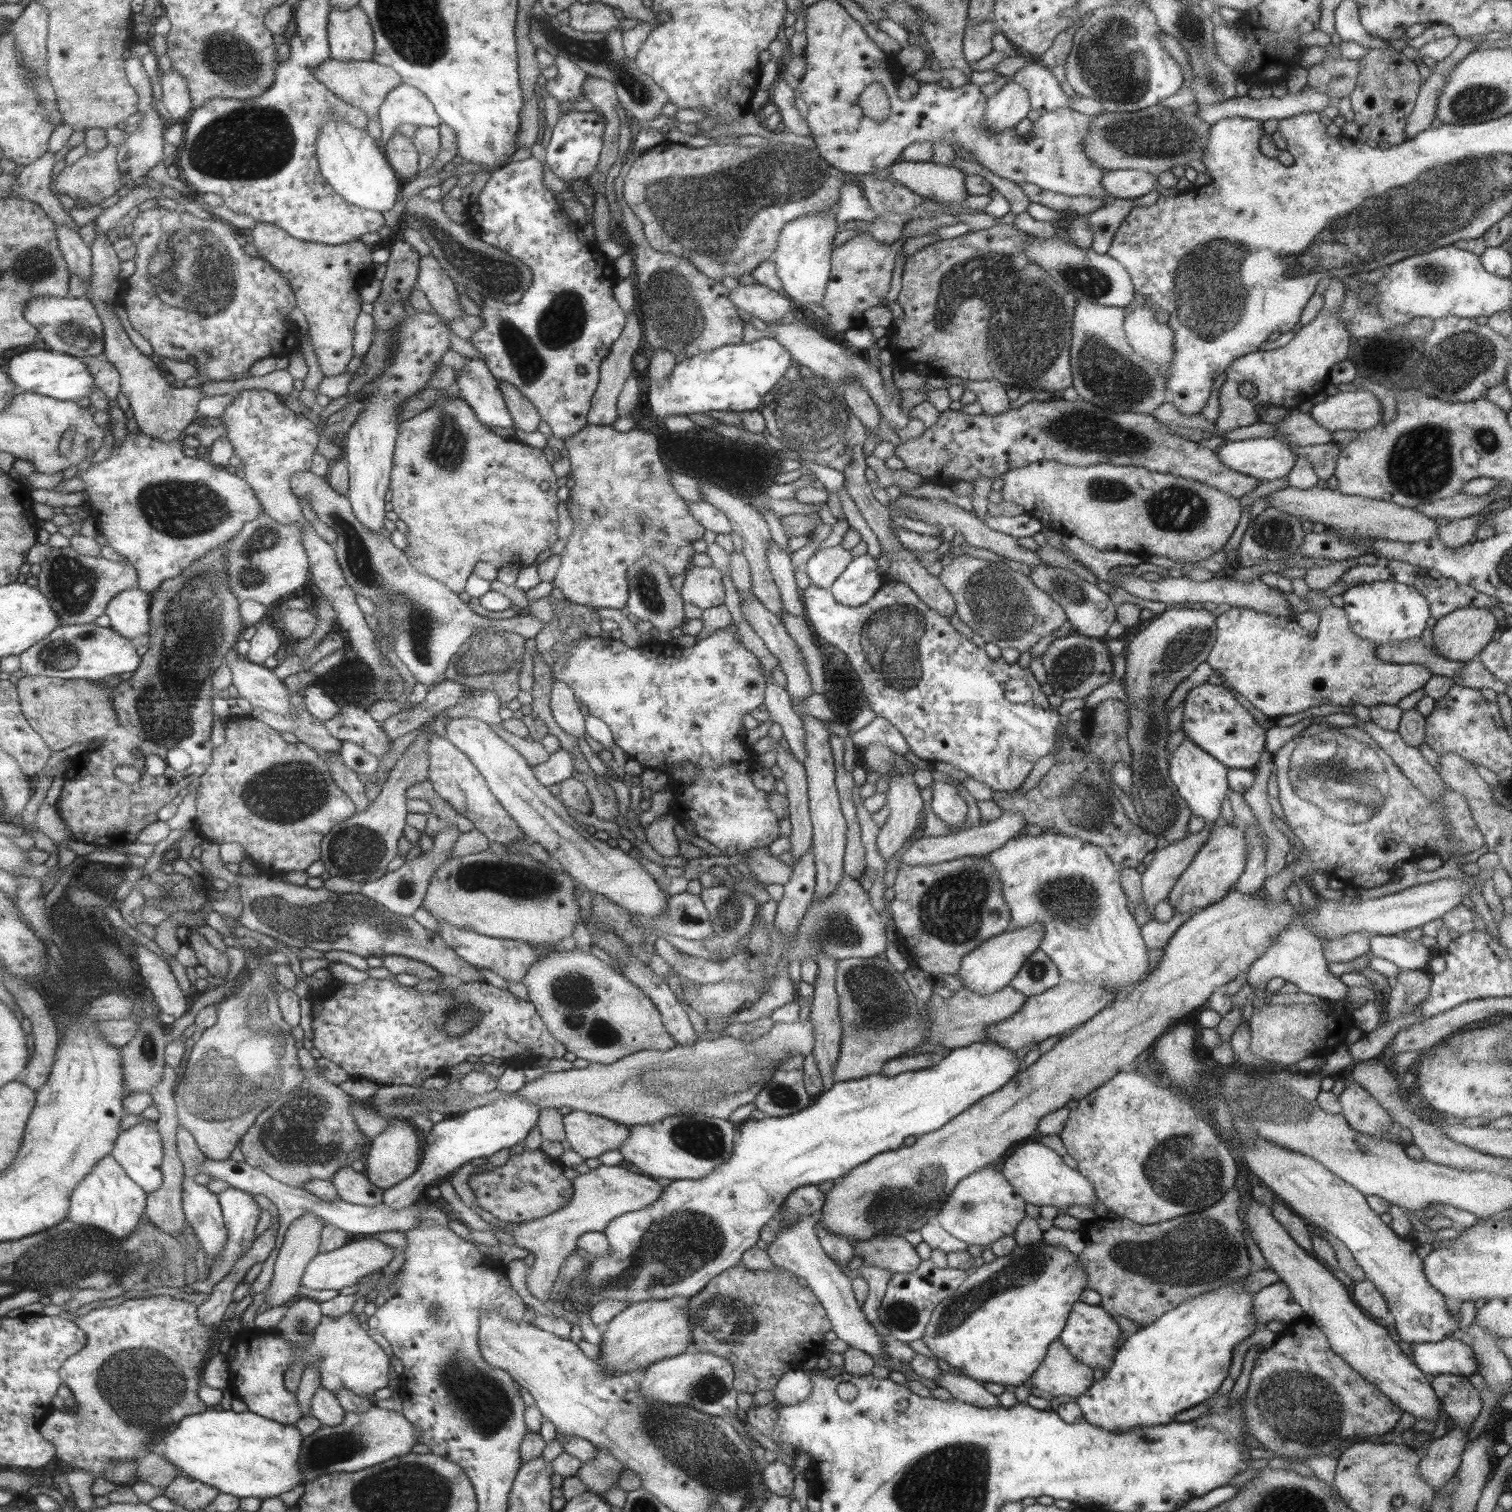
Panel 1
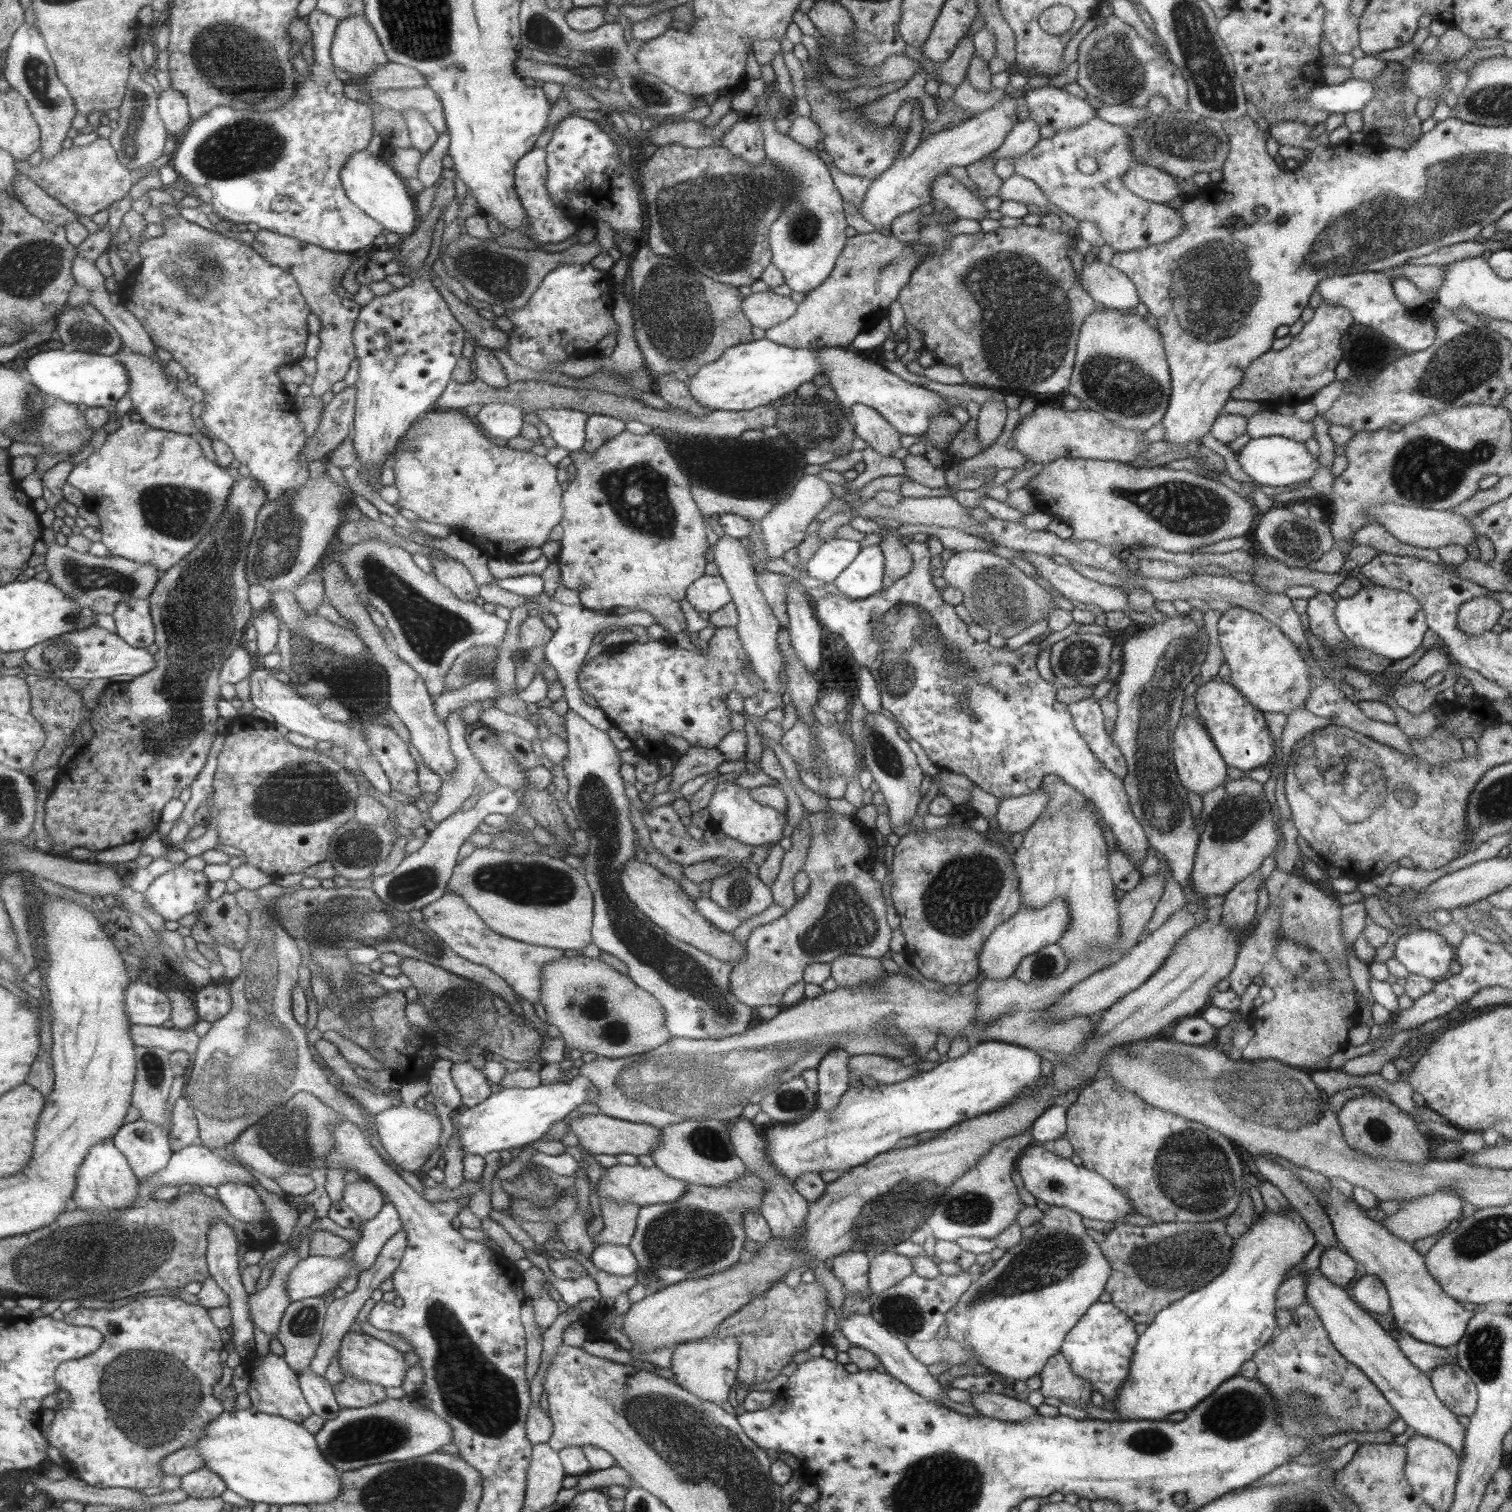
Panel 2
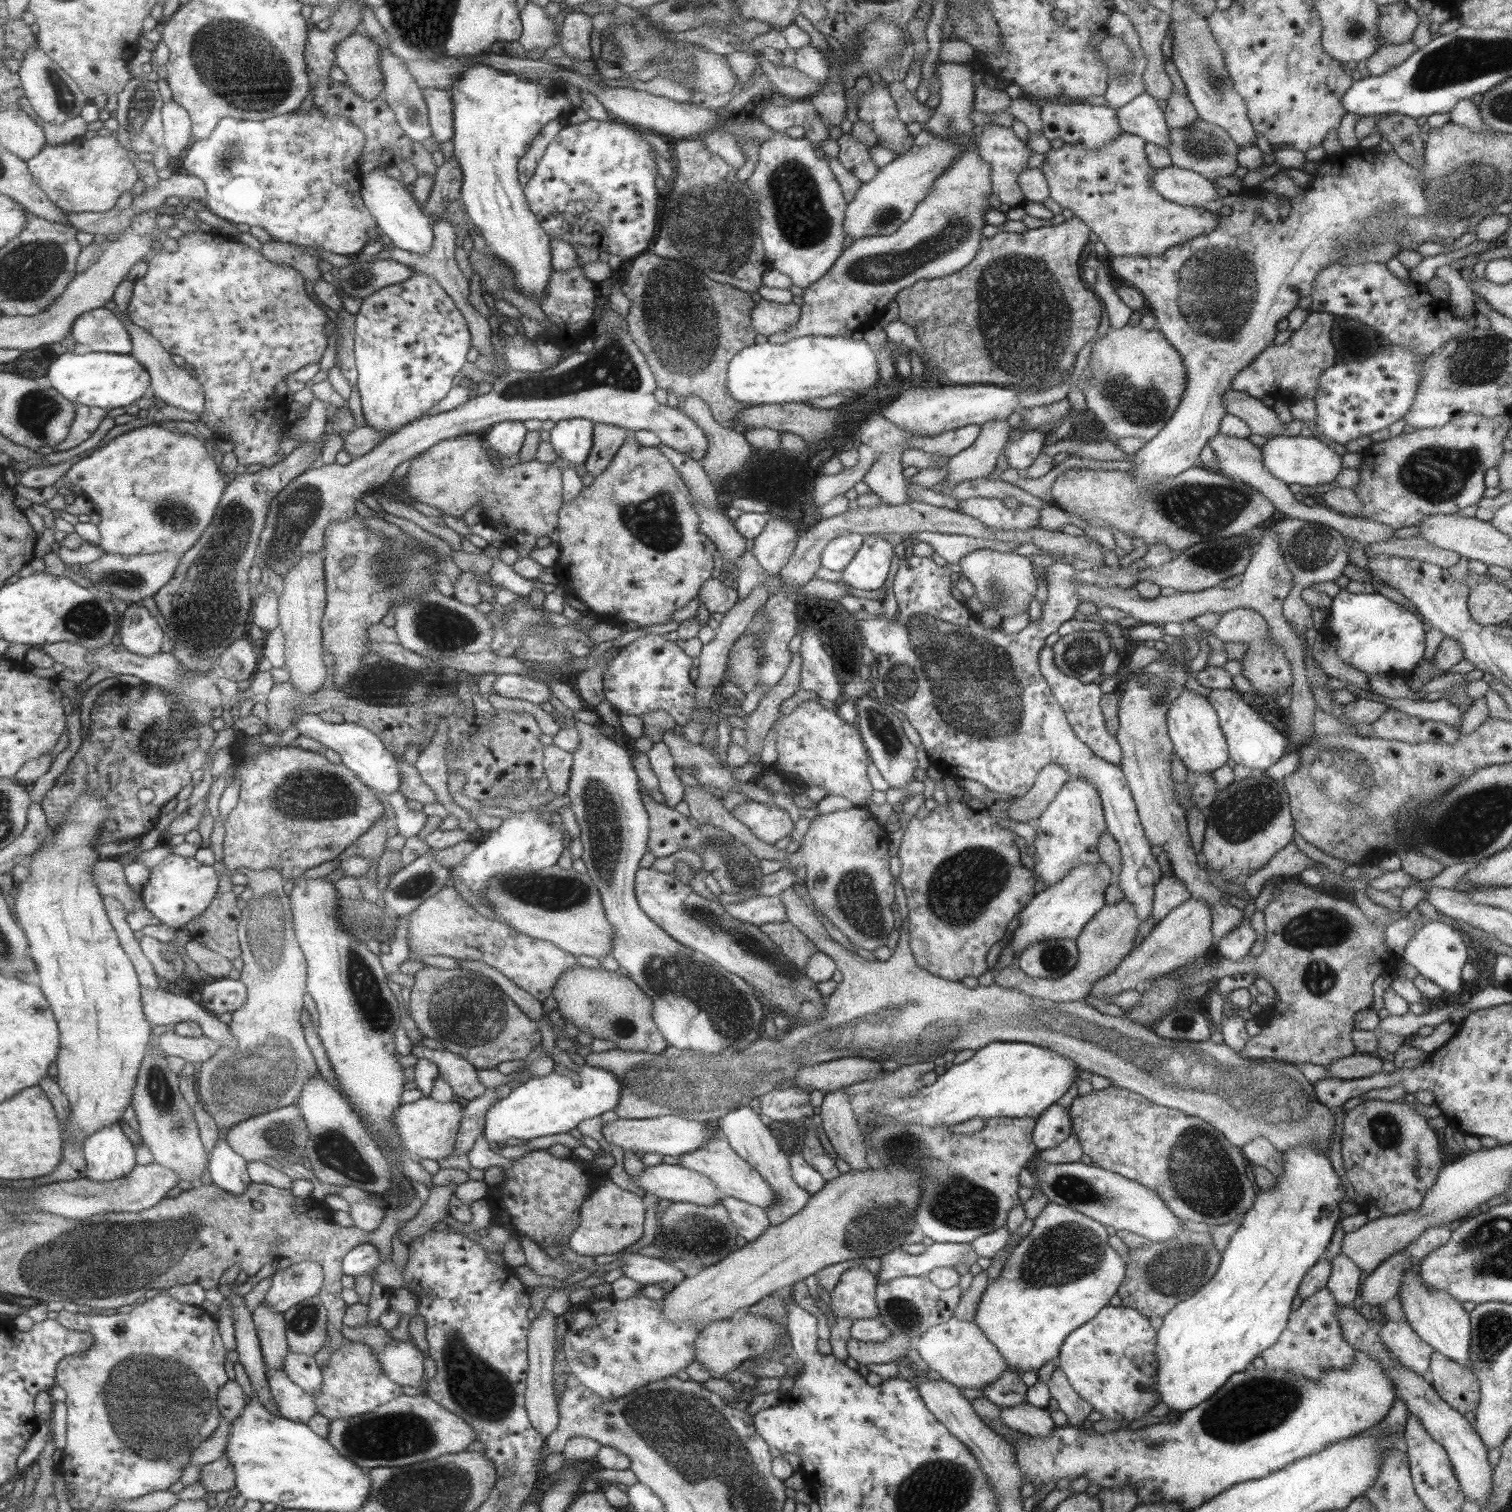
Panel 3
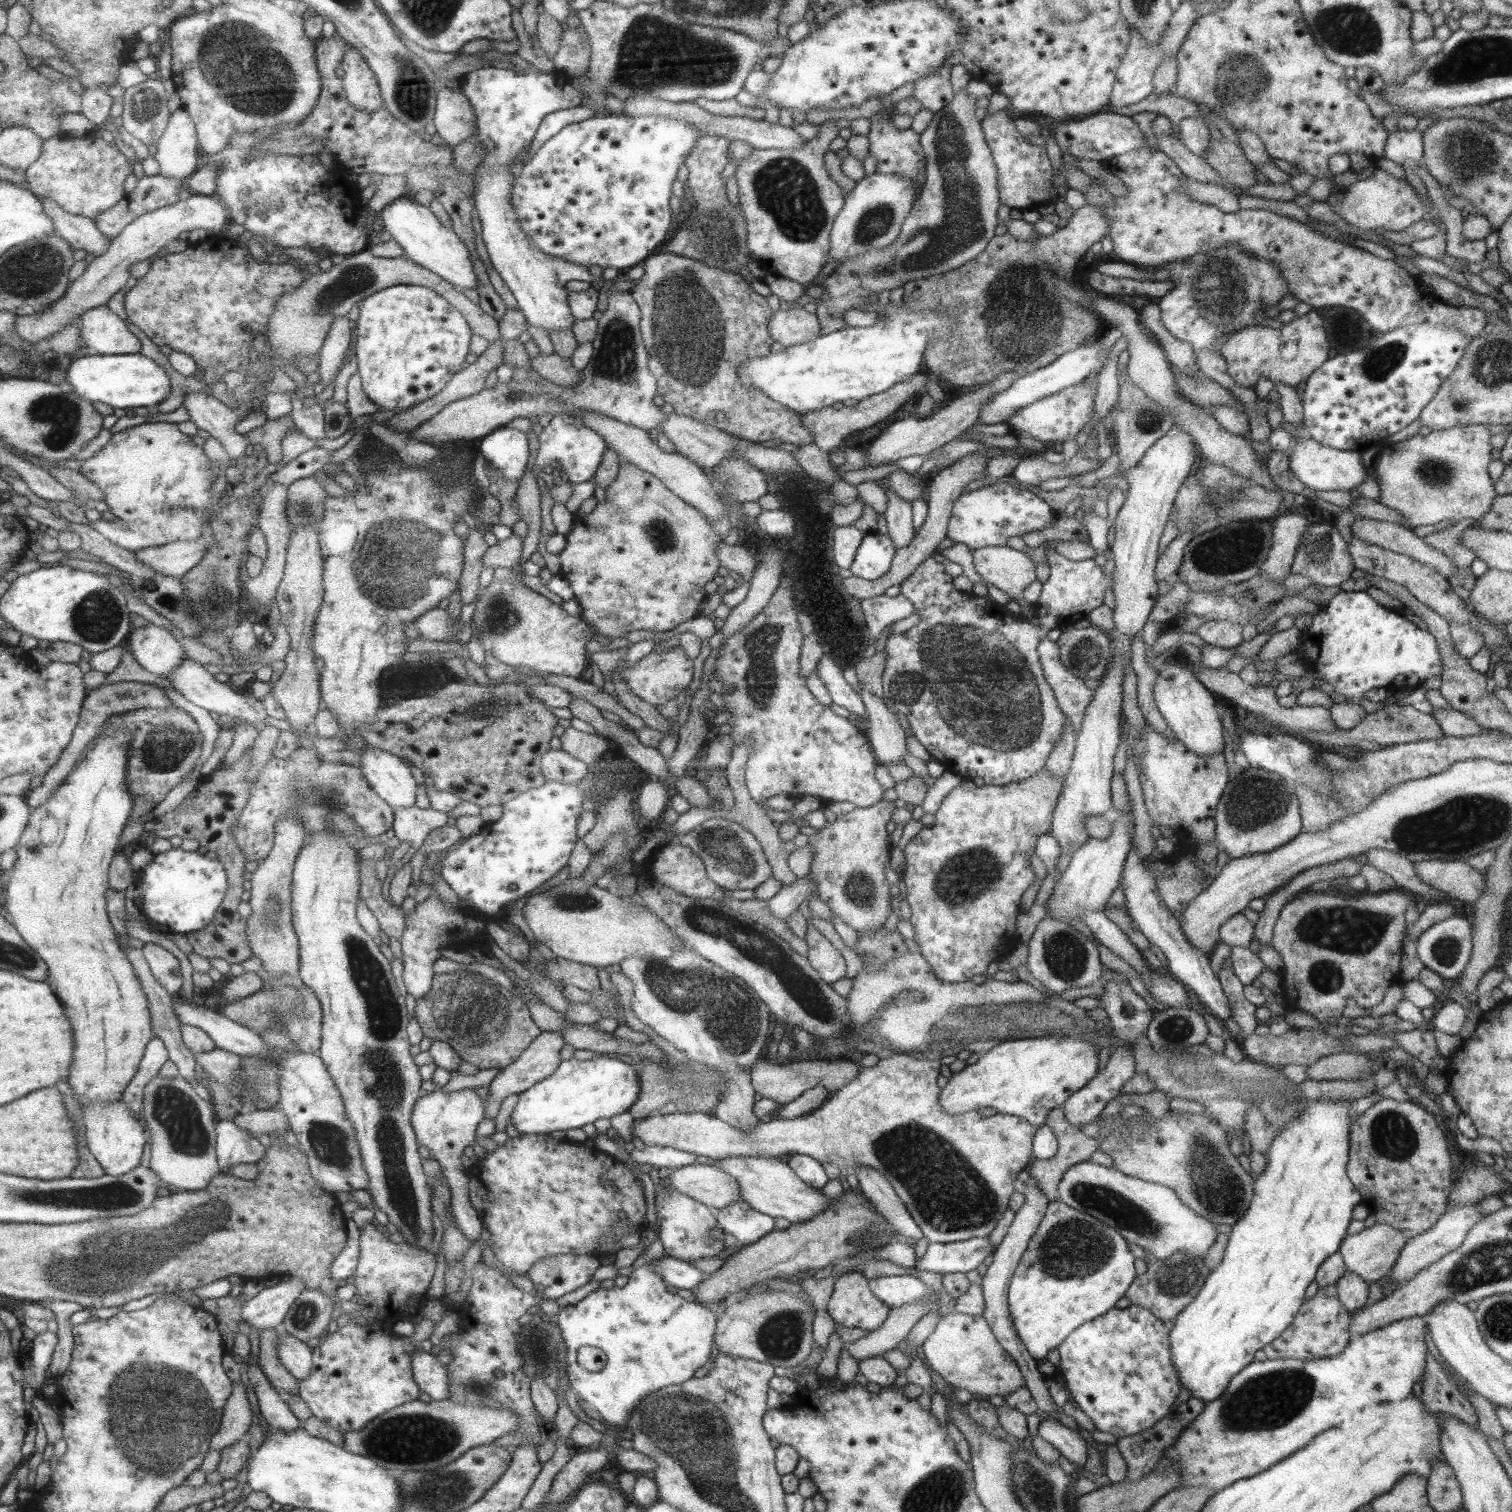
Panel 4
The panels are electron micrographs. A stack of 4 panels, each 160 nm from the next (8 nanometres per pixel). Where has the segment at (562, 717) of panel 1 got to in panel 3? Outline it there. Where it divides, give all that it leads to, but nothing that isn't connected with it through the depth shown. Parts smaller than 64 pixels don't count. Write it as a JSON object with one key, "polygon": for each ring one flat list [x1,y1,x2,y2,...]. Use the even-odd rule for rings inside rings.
{"polygon":[[576,720,573,723,575,730,577,731,578,743,571,753,572,763,571,772,569,772,569,782,567,782,567,796,569,797,569,808,573,812,575,822,580,828,580,841,582,842,583,852,580,858,584,862,587,876,592,880,593,886,599,893,603,912,605,913,605,919,609,921,612,929,612,939,610,940,610,955,618,962,619,967,623,967,627,970,627,976,651,999,653,1003,652,1008,652,1019,662,1034,662,1037,666,1040,668,1045,674,1046,675,1048,692,1048,698,1051,705,1051,706,1053,720,1053,721,1048,728,1047,729,1044,733,1044,734,1047,744,1047,749,1043,752,1043,757,1037,762,1034,763,1022,765,1020,766,1010,762,1004,754,996,752,986,745,982,740,976,727,972,724,968,721,968,717,963,714,963,710,958,707,958,703,953,697,952,692,948,679,944,676,940,673,940,668,934,665,934,661,928,657,927,639,908,637,899,634,895,634,876,635,871,639,868,639,860,641,856,645,854,646,842,648,841,648,814,644,809,643,803,640,799,639,793,639,780,635,775,633,769,631,755,629,752,619,746,617,742,611,740,611,737,604,735,595,725,585,724]]}

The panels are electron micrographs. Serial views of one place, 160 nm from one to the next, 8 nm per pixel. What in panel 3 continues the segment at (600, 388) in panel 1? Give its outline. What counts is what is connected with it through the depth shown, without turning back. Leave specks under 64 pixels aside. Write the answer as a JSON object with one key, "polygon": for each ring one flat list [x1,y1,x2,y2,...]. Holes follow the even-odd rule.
{"polygon":[[593,423,593,440,583,466,592,476,597,476,613,458,619,446,630,435,624,428,603,423]]}

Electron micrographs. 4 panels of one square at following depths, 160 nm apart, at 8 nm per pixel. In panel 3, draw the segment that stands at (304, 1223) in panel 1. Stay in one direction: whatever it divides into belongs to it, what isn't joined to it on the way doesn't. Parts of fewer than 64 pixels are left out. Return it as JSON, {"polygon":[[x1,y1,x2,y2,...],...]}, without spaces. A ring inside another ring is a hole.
{"polygon":[[261,1302,255,1309,254,1321,262,1342,267,1366,282,1369,285,1367,286,1356,291,1351,286,1333,285,1314]]}

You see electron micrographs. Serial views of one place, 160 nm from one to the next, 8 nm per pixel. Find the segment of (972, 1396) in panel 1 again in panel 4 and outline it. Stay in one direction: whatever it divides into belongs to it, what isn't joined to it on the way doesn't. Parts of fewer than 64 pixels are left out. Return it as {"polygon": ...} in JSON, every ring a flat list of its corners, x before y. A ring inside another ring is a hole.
{"polygon":[[1047,1416,1039,1421,1037,1436,1056,1448,1071,1463,1082,1466,1087,1456,1085,1446,1089,1438,1079,1430,1072,1430]]}

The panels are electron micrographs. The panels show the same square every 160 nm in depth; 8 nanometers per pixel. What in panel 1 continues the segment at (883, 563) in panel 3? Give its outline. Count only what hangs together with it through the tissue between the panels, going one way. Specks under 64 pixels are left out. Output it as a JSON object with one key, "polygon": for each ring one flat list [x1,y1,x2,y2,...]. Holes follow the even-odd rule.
{"polygon":[[867,553,851,559,830,586,832,597,843,606,867,602,882,585,876,568,876,558]]}

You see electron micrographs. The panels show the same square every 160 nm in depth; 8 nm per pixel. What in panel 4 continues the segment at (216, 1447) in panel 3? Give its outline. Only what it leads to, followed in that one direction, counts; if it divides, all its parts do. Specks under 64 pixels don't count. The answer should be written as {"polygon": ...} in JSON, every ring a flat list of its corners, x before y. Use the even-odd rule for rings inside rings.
{"polygon":[[241,1381,235,1382,232,1396,225,1407,220,1431,212,1438,211,1449,220,1452,239,1442,247,1437,251,1424,253,1424,253,1410,247,1398,247,1390]]}

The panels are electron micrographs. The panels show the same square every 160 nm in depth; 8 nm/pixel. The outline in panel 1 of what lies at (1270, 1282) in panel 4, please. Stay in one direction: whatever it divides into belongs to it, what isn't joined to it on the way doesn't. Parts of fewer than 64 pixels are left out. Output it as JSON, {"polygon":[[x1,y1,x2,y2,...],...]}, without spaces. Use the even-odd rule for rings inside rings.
{"polygon":[[1243,1277,1192,1296,1128,1336,1115,1351,1103,1377,1093,1381,1081,1396,1075,1397,1074,1402,1081,1410,1081,1419,1101,1430,1125,1432,1134,1426,1167,1424,1182,1410,1212,1399,1221,1381,1227,1376,1233,1346,1260,1327,1252,1316,1251,1295,1238,1287,1241,1281]]}

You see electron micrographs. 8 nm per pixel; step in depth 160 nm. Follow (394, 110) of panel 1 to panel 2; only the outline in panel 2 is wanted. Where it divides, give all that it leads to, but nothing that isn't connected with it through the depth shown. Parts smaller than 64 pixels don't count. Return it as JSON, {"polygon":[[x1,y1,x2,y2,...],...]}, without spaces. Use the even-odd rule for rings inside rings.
{"polygon":[[429,85,410,89,371,90,369,96,373,101,404,114,410,108,418,108,440,134,448,129,443,103]]}

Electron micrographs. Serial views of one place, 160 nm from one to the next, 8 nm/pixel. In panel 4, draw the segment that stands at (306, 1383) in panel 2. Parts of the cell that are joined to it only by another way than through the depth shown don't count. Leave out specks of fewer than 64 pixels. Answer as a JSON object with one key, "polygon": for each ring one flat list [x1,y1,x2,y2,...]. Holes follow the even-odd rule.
{"polygon":[[280,1328,279,1356,285,1368,300,1381,307,1378,314,1368,314,1347,299,1340,288,1331]]}

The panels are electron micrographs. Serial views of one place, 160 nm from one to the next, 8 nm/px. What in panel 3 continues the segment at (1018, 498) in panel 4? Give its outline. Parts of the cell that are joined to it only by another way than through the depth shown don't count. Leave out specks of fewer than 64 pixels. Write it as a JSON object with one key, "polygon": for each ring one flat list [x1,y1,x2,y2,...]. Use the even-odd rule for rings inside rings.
{"polygon":[[986,496,958,500,958,510,986,524,990,529,1002,531,1025,530,1038,526,1038,509,1019,503,1014,511,1005,508,1001,499]]}

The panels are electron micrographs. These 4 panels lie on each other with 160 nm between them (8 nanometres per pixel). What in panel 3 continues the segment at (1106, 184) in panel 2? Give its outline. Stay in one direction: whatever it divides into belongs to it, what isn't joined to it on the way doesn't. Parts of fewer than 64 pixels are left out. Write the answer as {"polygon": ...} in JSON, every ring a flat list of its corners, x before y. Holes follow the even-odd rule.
{"polygon":[[1121,131,1117,133,1116,137,1113,137,1106,145,1096,149,1086,149,1080,147,1079,145,1073,146,1067,143,1063,143,1060,148,1050,148,1045,152,1045,164,1041,166,1041,175,1045,176,1045,183,1047,183,1047,189,1049,189,1049,198,1056,202,1061,209,1067,209,1072,212,1072,217,1077,217,1085,227,1089,228,1089,231,1097,235,1099,241,1105,245,1105,248,1108,250,1110,257,1116,256,1142,256,1146,257,1149,255,1158,255,1161,254,1165,249,1170,249,1171,247,1179,246,1183,244,1185,240,1191,240,1195,236,1201,236,1201,234,1209,234,1217,228,1217,217,1212,214,1212,212,1205,211,1197,207,1185,207,1169,202,1157,192,1153,191,1151,187,1151,174,1153,174,1153,169,1148,161,1146,160,1143,146,1146,143,1140,136,1135,136,1126,132]]}

